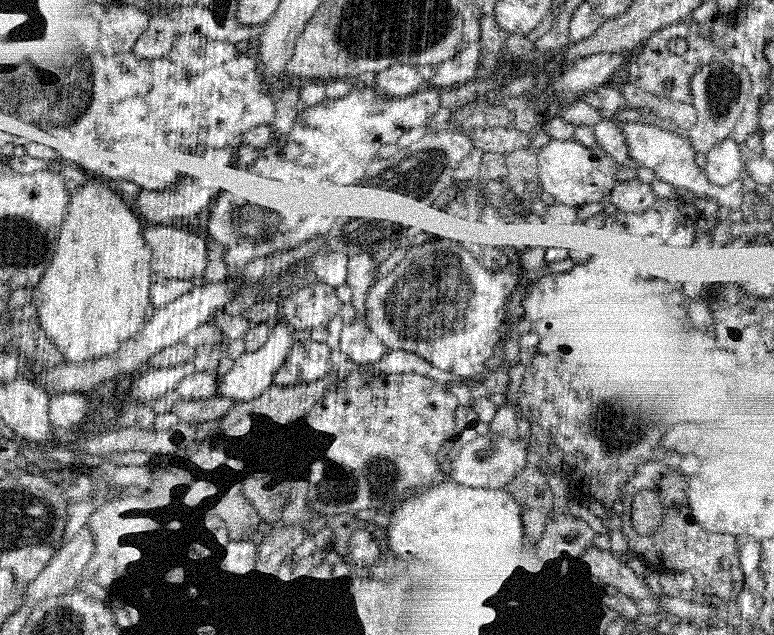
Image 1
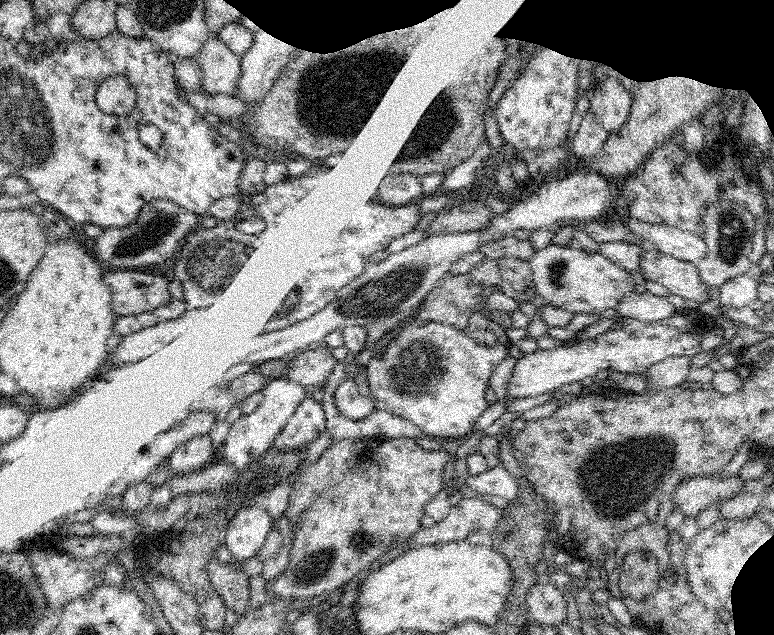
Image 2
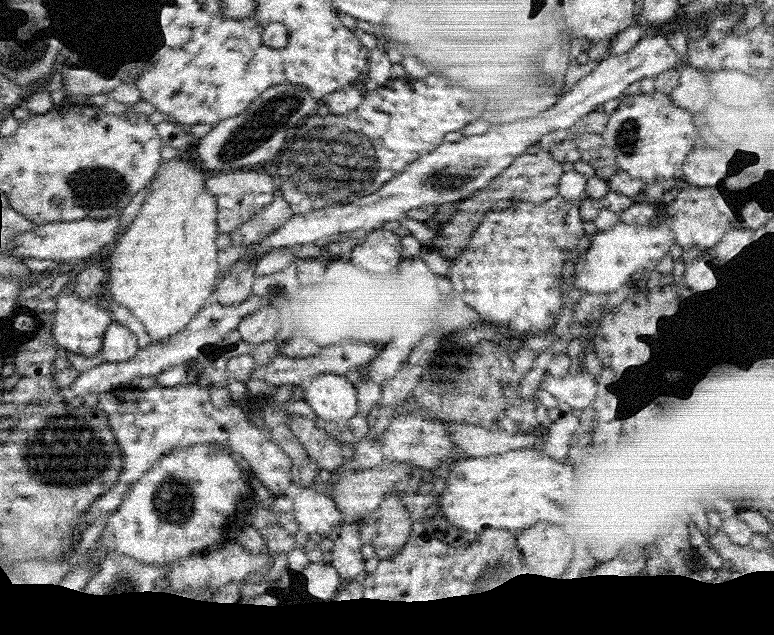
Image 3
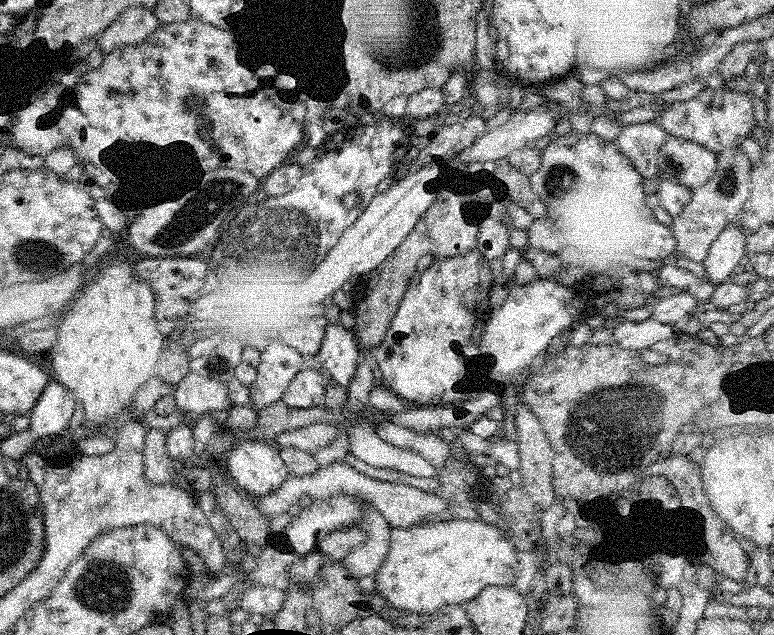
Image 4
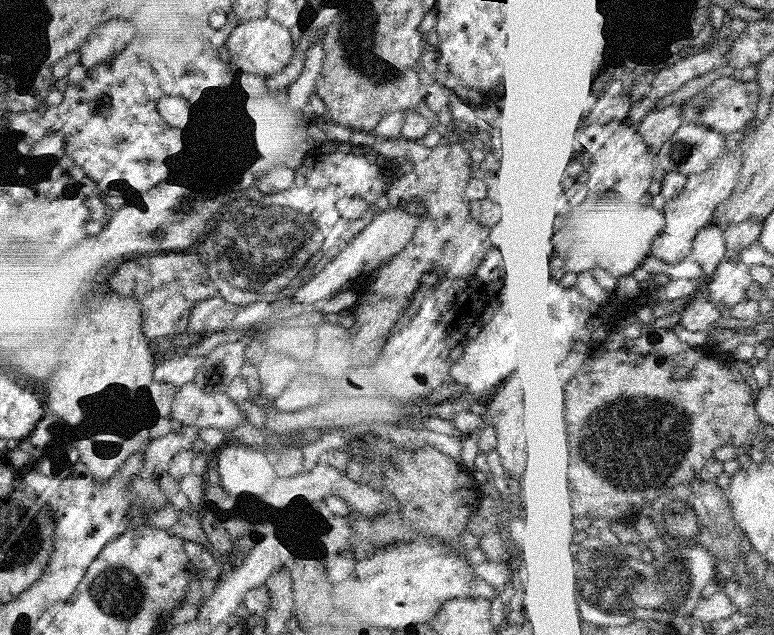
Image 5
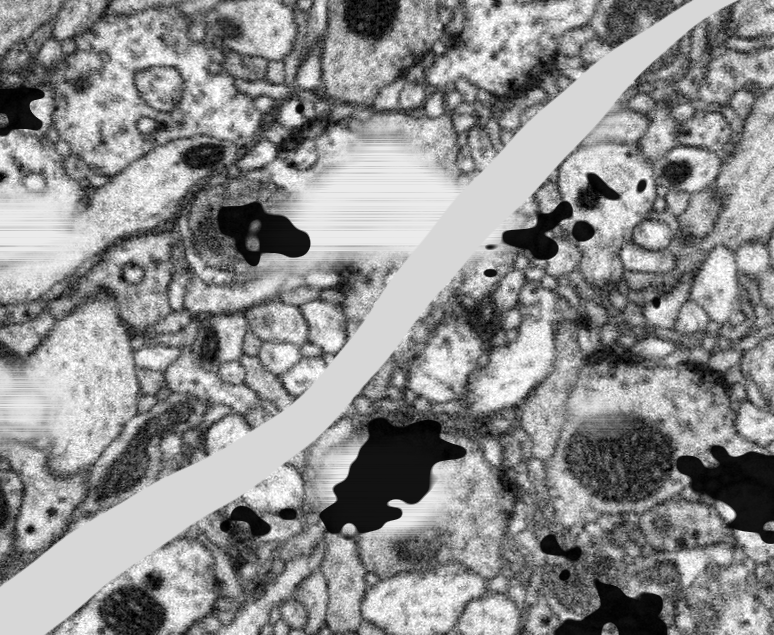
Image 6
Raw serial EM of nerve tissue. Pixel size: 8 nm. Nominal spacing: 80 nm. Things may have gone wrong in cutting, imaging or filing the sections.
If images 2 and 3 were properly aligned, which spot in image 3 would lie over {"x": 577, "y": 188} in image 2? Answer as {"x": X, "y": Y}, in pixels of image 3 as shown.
{"x": 645, "y": 51}

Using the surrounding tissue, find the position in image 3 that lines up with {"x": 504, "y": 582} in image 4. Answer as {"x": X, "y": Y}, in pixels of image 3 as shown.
{"x": 548, "y": 518}

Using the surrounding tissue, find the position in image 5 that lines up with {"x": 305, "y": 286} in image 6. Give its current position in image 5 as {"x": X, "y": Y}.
{"x": 317, "y": 307}

